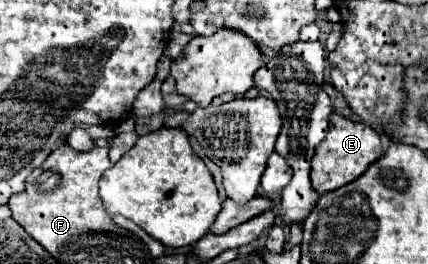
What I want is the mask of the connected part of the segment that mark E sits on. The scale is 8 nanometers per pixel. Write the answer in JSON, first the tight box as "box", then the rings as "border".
{"box":[312,115,382,195],"border":[[[330,115],[330,129],[326,139],[316,147],[312,157],[312,187],[322,195],[326,191],[334,191],[356,177],[360,177],[370,163],[374,163],[382,155],[382,141],[380,133],[364,123],[354,123],[342,115]]]}

